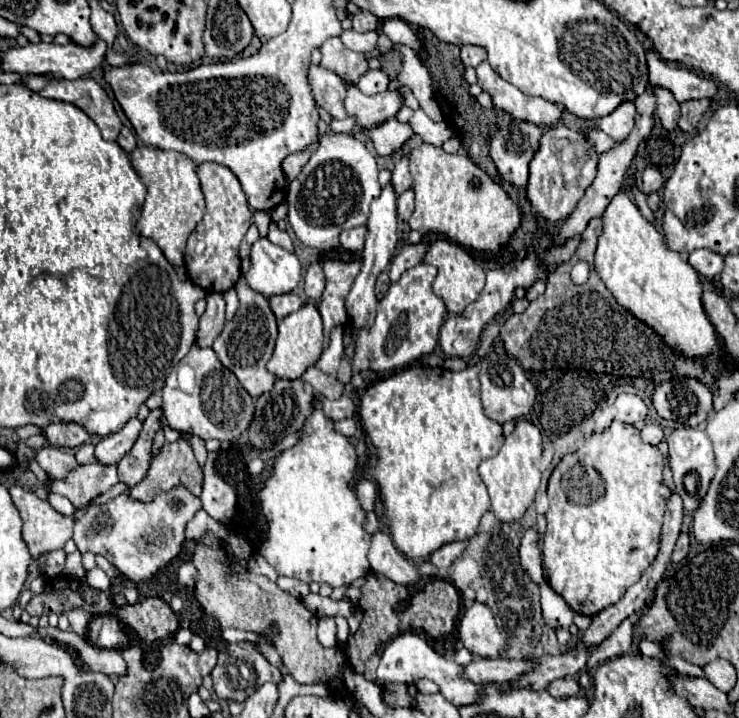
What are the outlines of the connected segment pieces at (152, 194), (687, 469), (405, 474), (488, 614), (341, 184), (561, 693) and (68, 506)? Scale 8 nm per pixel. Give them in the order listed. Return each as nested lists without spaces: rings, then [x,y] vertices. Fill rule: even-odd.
[[[140,145],[130,153],[130,163],[138,173],[138,177],[146,181],[148,187],[148,195],[142,207],[142,217],[138,219],[136,225],[140,235],[152,239],[174,267],[184,265],[186,239],[204,215],[204,195],[200,191],[200,181],[196,175],[194,161],[178,151],[162,151]]]
[[[678,427],[666,439],[668,459],[674,471],[676,493],[686,499],[686,503],[698,503],[706,495],[708,485],[716,473],[712,443],[704,431],[692,427]],[[688,473],[696,475],[696,497],[690,495],[684,487],[684,477]]]
[[[478,365],[464,371],[408,367],[370,385],[362,395],[360,419],[376,447],[372,477],[382,501],[382,521],[388,525],[394,545],[410,559],[428,559],[446,543],[468,541],[468,537],[476,535],[480,517],[490,509],[490,497],[478,475],[478,465],[500,451],[504,435],[502,425],[488,419],[482,409],[478,373]]]
[[[474,601],[458,621],[458,639],[476,657],[496,659],[508,647],[508,633],[500,629],[488,605]]]
[[[326,131],[320,139],[320,147],[310,157],[310,161],[304,165],[300,175],[288,185],[288,219],[296,233],[296,237],[314,249],[328,251],[332,247],[338,247],[338,235],[344,229],[366,225],[368,221],[368,207],[370,203],[380,195],[380,183],[378,183],[378,165],[372,153],[364,147],[362,141],[358,141],[354,135],[330,135]]]
[[[564,677],[564,679],[554,679],[548,685],[548,691],[556,699],[566,699],[566,697],[578,695],[580,693],[580,685],[578,685],[578,681],[574,677]]]
[[[50,493],[48,503],[50,503],[58,513],[62,513],[62,515],[72,515],[74,509],[76,509],[66,497],[62,497],[62,495],[54,495],[54,493]]]

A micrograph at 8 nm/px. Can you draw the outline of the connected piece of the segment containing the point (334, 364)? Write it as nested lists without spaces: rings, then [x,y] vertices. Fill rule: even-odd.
[[[336,327],[332,333],[330,333],[330,343],[328,343],[328,349],[320,355],[320,359],[316,361],[316,367],[324,373],[330,373],[330,375],[336,375],[336,369],[342,361],[342,355],[344,355],[344,343],[342,343],[342,333],[344,329],[342,327]]]

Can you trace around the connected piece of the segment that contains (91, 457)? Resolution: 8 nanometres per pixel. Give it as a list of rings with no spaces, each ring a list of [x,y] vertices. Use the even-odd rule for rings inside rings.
[[[84,443],[82,447],[78,447],[74,455],[76,455],[78,463],[96,463],[96,455],[94,455],[94,445],[92,443]]]

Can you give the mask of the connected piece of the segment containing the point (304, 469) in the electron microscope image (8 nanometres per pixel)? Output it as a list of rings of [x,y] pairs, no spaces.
[[[320,405],[308,417],[302,431],[302,439],[292,449],[286,449],[280,457],[276,457],[272,475],[260,491],[262,513],[268,519],[270,527],[268,539],[262,543],[260,553],[276,569],[278,575],[296,577],[306,583],[328,583],[332,587],[350,585],[352,581],[364,577],[370,571],[370,563],[366,557],[370,549],[370,535],[362,529],[366,513],[362,511],[350,487],[350,479],[356,471],[356,451],[344,435],[332,429],[332,421],[324,417]]]

